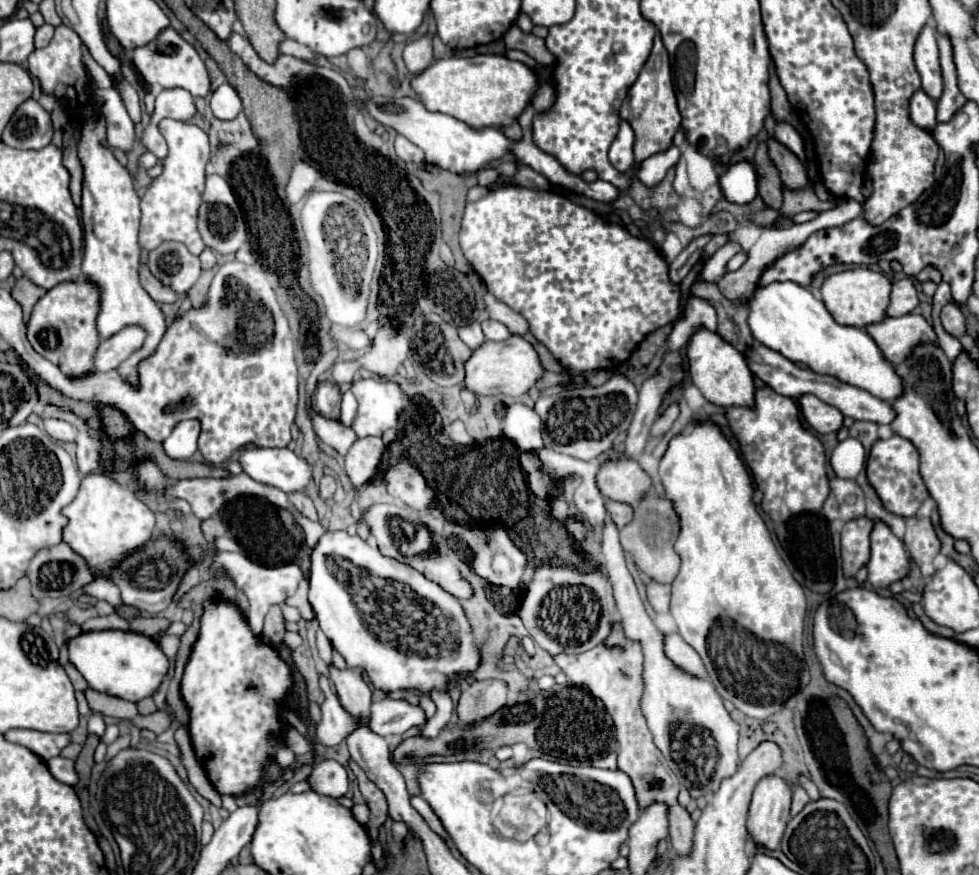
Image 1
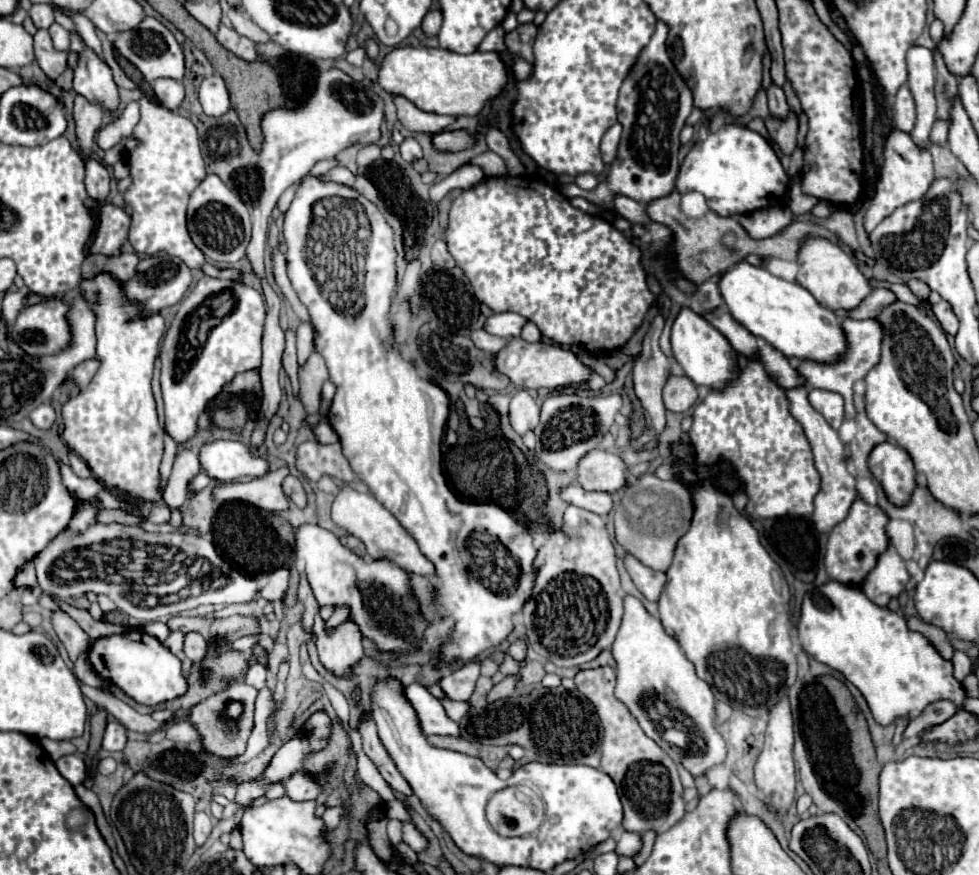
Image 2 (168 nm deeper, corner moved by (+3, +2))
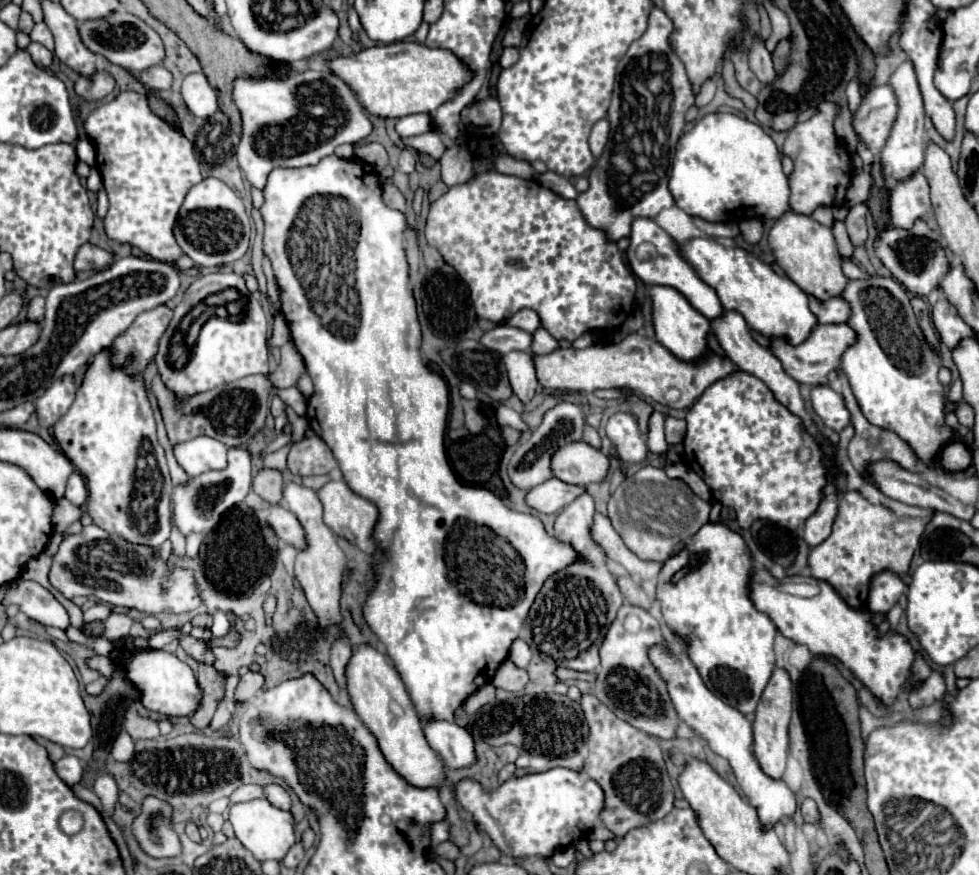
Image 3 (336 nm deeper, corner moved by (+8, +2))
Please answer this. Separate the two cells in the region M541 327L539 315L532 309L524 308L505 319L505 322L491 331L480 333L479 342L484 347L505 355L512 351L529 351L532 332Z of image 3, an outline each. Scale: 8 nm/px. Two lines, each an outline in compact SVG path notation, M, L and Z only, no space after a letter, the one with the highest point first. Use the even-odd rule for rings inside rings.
M524 308L505 319L503 323L509 327L517 327L531 333L541 327L539 315L532 309Z
M502 324L491 331L480 333L478 340L492 352L505 355L512 351L530 352L532 335L523 329Z

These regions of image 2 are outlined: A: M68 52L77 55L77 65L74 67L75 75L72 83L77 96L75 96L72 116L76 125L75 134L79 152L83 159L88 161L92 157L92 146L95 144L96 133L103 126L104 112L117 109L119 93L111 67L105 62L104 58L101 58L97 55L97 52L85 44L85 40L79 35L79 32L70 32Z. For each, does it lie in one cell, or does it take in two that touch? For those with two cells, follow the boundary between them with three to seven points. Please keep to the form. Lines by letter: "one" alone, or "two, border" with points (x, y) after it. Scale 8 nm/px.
A: two, border (77, 94), (82, 94), (87, 99), (98, 102), (105, 110)

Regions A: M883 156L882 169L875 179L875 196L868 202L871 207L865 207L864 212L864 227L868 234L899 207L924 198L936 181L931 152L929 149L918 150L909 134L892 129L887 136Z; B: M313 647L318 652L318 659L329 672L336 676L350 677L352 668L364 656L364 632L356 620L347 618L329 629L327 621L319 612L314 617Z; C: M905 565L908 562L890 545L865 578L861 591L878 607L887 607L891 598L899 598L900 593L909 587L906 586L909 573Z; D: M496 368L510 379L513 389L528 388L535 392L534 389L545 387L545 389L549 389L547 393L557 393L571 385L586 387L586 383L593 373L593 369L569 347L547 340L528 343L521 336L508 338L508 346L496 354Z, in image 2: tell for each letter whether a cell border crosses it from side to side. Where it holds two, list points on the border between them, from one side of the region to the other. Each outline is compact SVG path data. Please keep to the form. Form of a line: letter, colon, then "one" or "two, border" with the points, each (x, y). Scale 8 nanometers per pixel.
A: one
B: one
C: one
D: one

